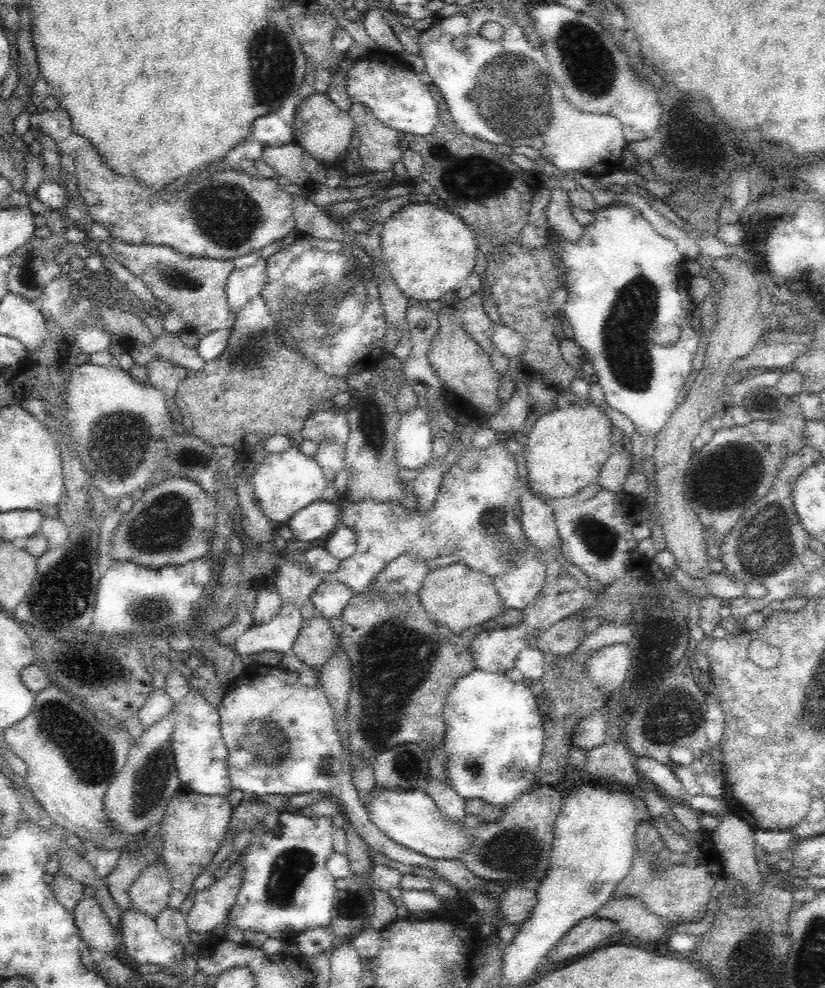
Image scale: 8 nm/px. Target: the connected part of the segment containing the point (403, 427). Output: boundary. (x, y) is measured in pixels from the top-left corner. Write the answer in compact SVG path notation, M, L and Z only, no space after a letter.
M426 409L402 415L395 434L396 463L405 469L420 469L431 462L433 432Z

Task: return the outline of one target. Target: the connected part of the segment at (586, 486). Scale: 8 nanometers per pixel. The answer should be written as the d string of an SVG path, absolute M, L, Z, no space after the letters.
M585 403L568 408L548 410L534 422L528 442L521 446L523 463L527 468L525 483L534 494L553 502L556 498L577 499L595 487L595 479L614 450L611 421L603 408Z

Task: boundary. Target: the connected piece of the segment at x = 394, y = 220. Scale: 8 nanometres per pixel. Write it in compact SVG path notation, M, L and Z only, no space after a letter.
M420 198L419 201L408 203L395 212L381 226L381 257L390 269L391 278L400 291L408 298L417 301L436 301L446 292L456 291L465 279L473 273L478 252L477 238L470 227L459 216Z

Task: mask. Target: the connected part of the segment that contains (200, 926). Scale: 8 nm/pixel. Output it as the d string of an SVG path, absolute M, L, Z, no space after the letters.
M238 860L210 888L194 893L194 904L187 911L187 927L190 931L209 933L226 922L227 914L240 894L243 872Z

